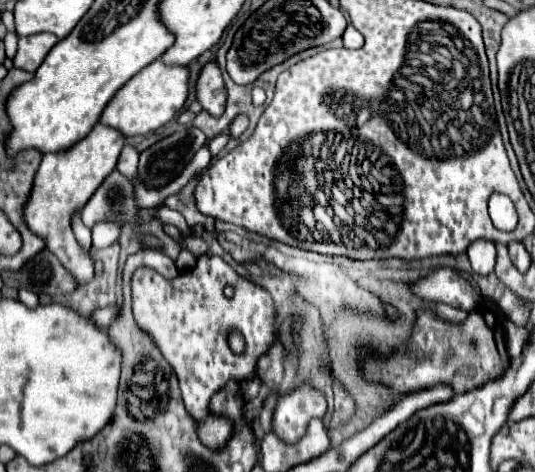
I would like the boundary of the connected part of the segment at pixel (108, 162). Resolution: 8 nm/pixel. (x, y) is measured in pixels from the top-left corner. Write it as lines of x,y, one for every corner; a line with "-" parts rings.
94,125
94,129
66,153
46,153
38,167
32,195
26,203
24,215
28,227
38,233
48,249
62,261
68,271
72,271
80,285
94,277
94,259
88,249
82,249
70,229
70,219
75,212
81,211
86,201
94,195
100,183
116,169
118,155
124,147
124,135
108,125

